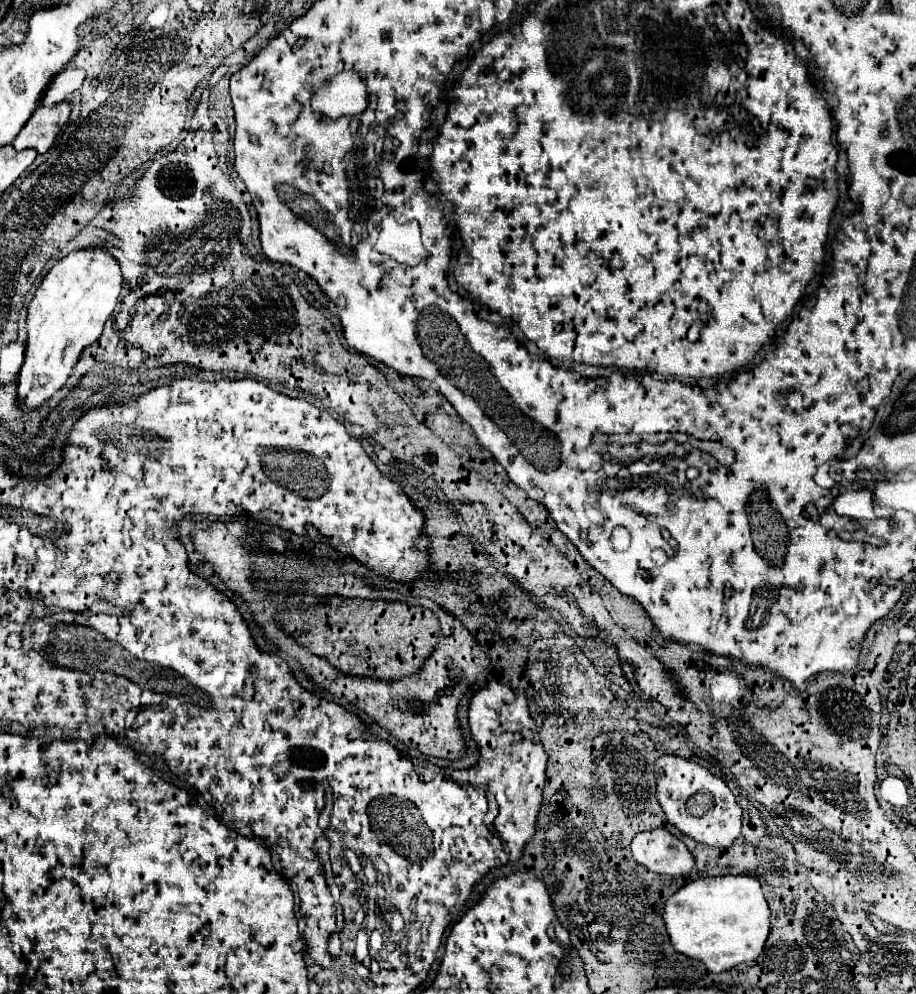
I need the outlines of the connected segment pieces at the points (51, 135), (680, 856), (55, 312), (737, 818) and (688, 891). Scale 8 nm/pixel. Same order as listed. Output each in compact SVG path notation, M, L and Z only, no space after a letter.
M62 102L58 106L38 106L28 122L22 126L12 146L20 152L24 148L34 148L38 154L44 154L56 142L62 126L68 122L70 104Z
M666 828L638 832L632 838L632 856L648 870L666 876L688 876L694 866L686 844Z
M102 248L72 252L48 272L28 306L26 352L18 374L16 394L16 404L22 412L44 406L60 388L64 388L82 350L100 338L102 328L118 302L120 288L120 266Z
M662 754L654 762L654 772L658 776L656 798L668 822L674 824L682 834L716 848L728 848L738 838L742 826L742 810L722 778L710 774L700 764L672 754Z
M754 876L698 878L676 890L664 904L662 920L676 952L704 962L710 972L724 972L760 956L770 934L770 908Z

